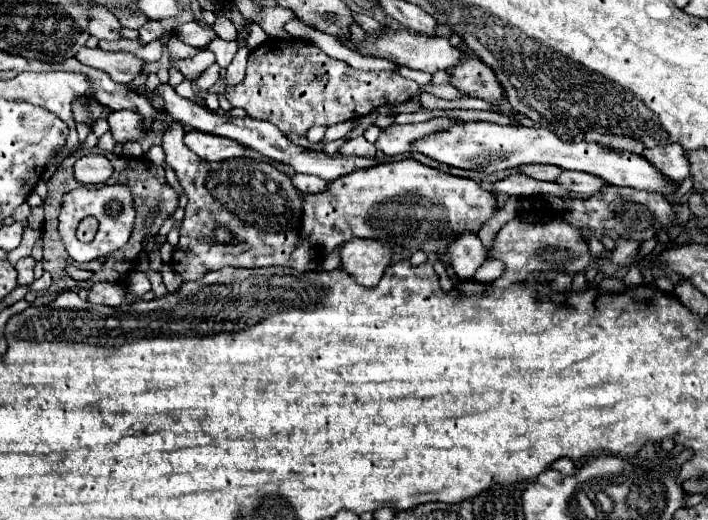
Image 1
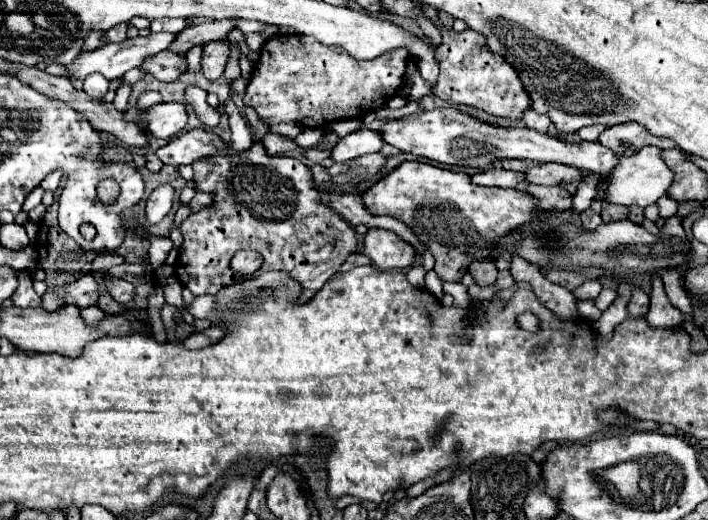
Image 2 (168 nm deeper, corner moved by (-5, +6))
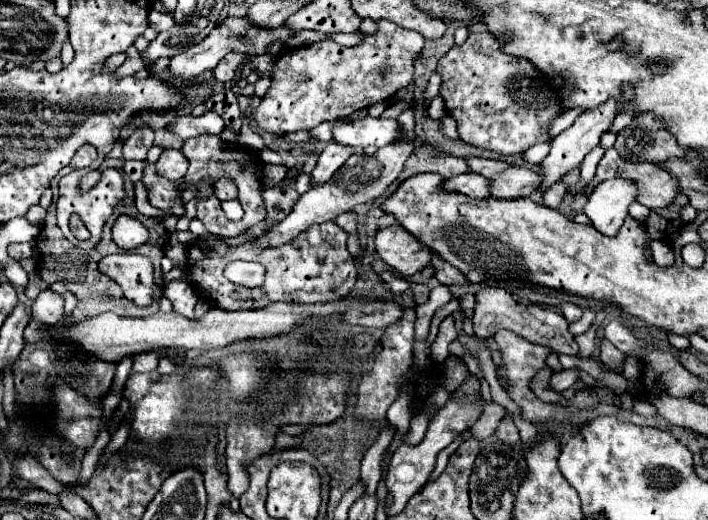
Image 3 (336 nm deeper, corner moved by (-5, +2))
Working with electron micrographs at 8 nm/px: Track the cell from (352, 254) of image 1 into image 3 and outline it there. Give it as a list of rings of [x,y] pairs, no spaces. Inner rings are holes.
[[[401,225],[379,229],[375,245],[379,257],[403,277],[419,273],[431,261],[431,249]]]

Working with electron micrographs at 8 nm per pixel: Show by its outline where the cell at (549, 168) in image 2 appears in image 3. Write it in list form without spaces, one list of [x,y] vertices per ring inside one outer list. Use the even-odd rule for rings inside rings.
[[[507,167],[503,173],[495,175],[491,181],[491,197],[493,199],[519,199],[531,197],[535,187],[539,185],[539,173],[523,167]]]

